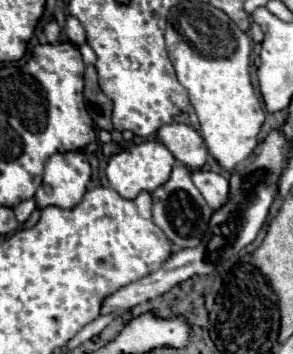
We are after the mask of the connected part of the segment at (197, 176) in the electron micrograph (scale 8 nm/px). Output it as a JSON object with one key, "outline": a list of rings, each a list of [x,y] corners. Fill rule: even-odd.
{"outline":[[[193,171],[193,183],[211,209],[219,209],[229,195],[229,181],[213,171]]]}

